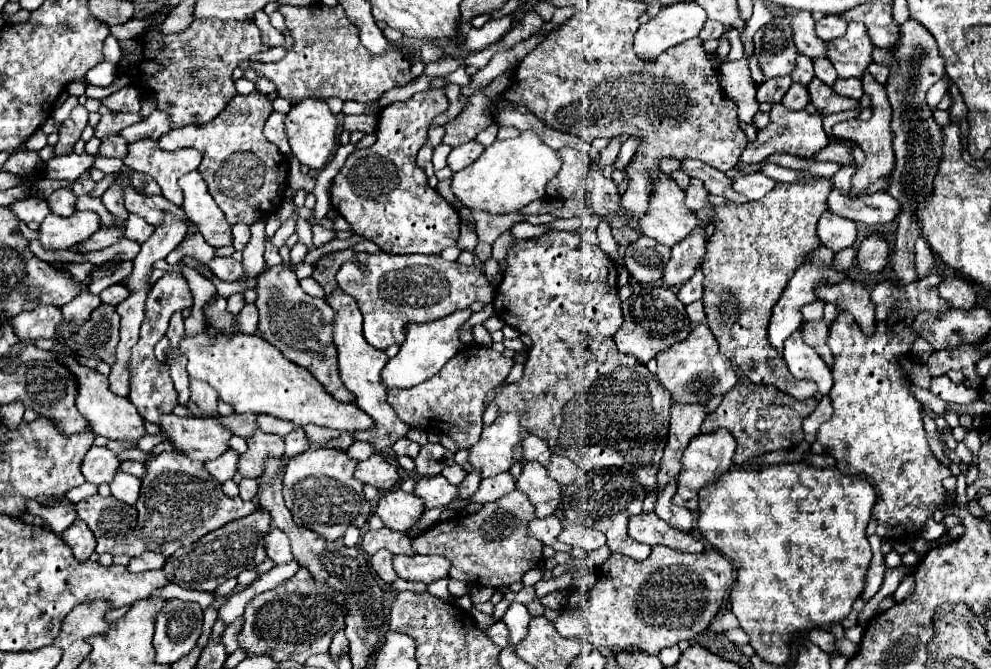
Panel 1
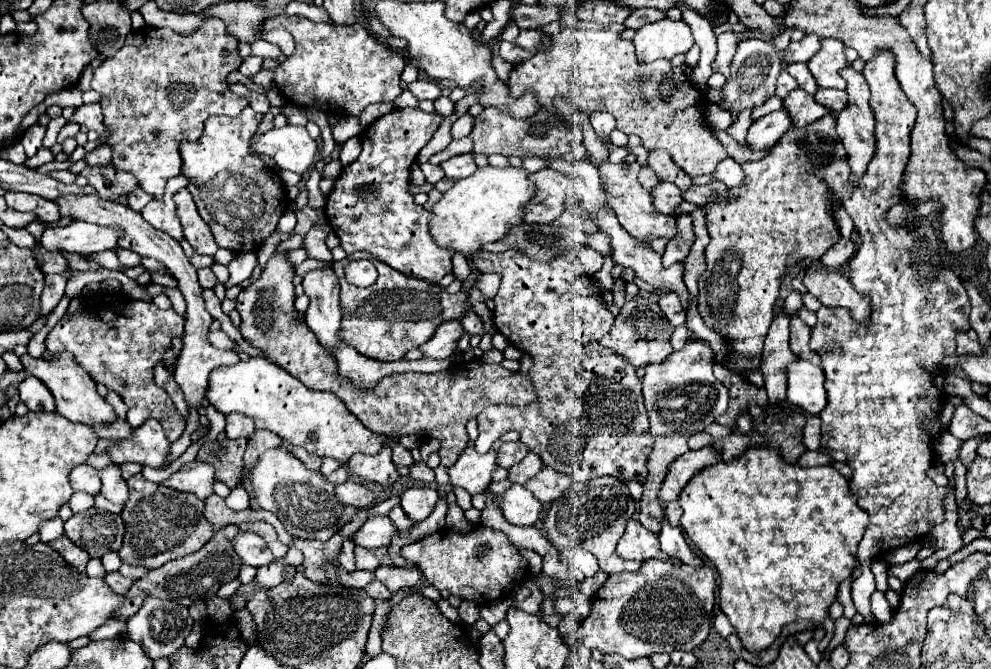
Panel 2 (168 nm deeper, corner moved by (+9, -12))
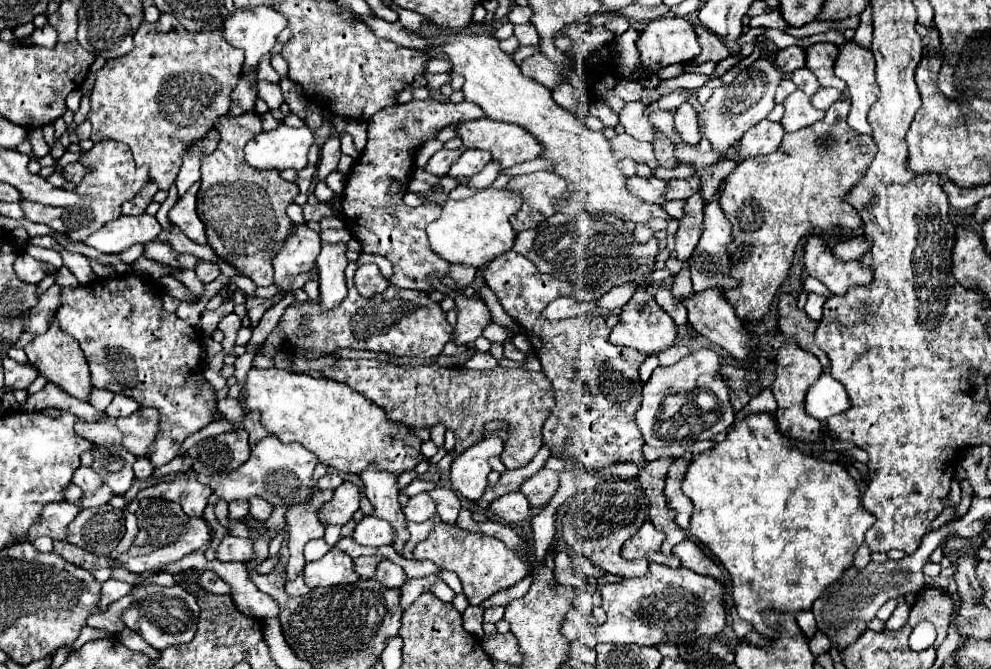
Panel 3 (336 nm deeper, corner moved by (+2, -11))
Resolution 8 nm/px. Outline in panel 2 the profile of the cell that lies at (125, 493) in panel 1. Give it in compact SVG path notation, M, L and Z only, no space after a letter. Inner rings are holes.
M115 464L99 470L99 478L103 482L103 488L101 488L101 494L109 500L109 502L115 502L119 506L125 506L127 500L129 500L129 488L127 488L127 482L121 478L121 472Z

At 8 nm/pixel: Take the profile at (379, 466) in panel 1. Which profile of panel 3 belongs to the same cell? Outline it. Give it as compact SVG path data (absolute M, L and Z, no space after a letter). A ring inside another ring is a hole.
M344 481L336 491L330 503L326 503L320 513L318 519L322 525L346 525L352 515L358 511L360 507L360 489L358 485Z

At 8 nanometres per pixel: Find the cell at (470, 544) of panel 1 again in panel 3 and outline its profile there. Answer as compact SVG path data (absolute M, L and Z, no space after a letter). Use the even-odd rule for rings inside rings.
M434 515L432 519L434 529L424 541L420 541L414 547L412 553L416 559L428 559L436 563L440 569L454 571L462 581L464 595L468 597L470 605L482 605L496 591L508 589L528 575L528 565L520 559L516 551L508 549L502 541L488 535L464 531L458 525L448 525L438 515Z

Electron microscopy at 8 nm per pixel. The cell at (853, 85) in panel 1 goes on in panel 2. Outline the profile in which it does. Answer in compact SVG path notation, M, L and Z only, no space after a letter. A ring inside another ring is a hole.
M817 90L815 100L829 108L831 112L841 112L847 106L847 92L845 90Z

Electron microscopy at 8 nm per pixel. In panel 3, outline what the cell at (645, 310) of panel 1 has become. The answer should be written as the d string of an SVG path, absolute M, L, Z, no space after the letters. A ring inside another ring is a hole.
M634 291L618 317L620 319L610 333L610 343L614 345L634 347L642 353L656 353L668 349L676 339L676 323L670 319L670 315L666 315L666 311L662 311L662 307L658 307L658 303L654 303L654 297L648 291Z

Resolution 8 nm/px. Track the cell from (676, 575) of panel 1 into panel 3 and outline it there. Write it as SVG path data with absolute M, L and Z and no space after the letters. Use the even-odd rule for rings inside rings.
M650 563L644 577L600 585L598 591L608 617L606 623L596 629L596 639L602 643L658 645L672 641L680 645L682 641L694 639L694 635L718 635L726 625L720 583L684 567L670 569L666 565Z

